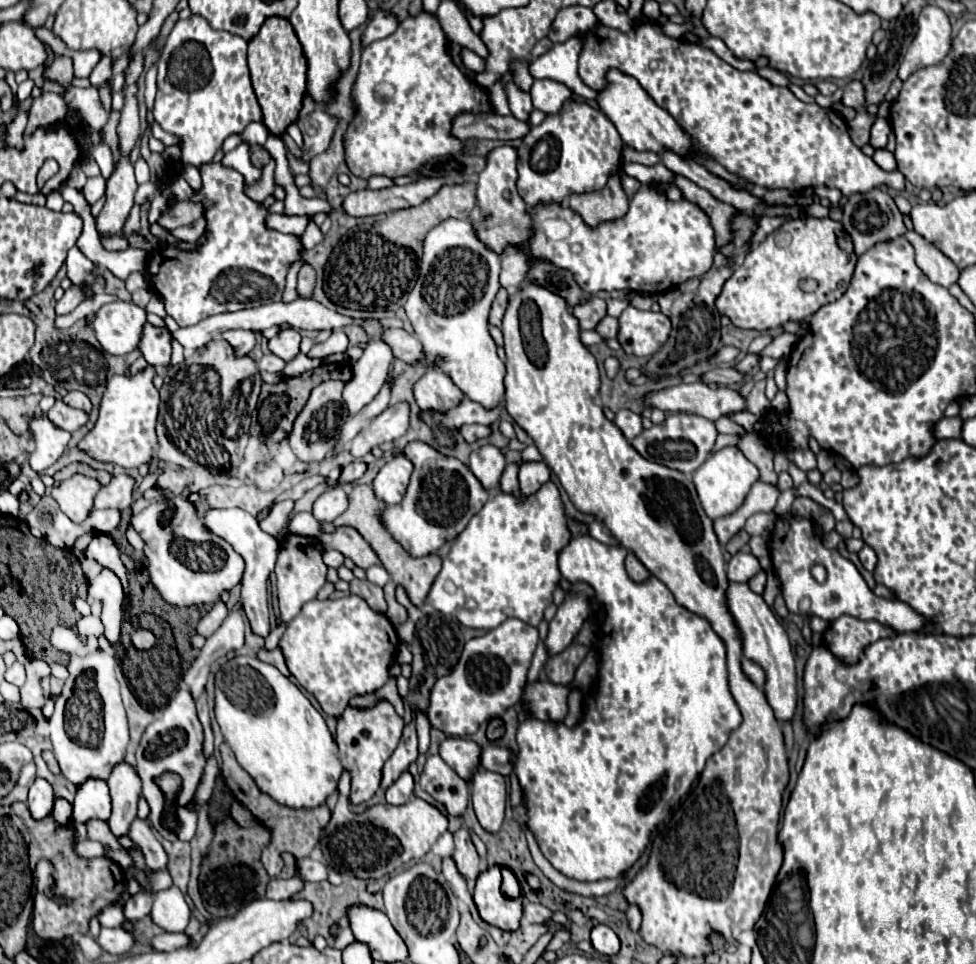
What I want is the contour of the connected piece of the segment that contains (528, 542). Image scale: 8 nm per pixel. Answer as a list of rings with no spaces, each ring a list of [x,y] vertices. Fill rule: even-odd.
[[[552,480],[546,482],[546,488],[542,486],[538,492],[530,496],[522,494],[514,496],[510,492],[498,492],[484,504],[484,508],[468,522],[468,526],[454,540],[448,556],[442,560],[442,570],[430,588],[428,600],[436,610],[458,618],[458,622],[466,628],[492,630],[500,626],[506,618],[518,618],[526,624],[538,626],[544,608],[552,604],[552,592],[560,580],[558,554],[568,542],[570,542],[570,530],[566,510],[560,500],[560,492]],[[544,538],[548,542],[546,550],[534,550],[542,546]],[[494,588],[508,588],[508,590],[504,590],[500,596],[494,598]]]

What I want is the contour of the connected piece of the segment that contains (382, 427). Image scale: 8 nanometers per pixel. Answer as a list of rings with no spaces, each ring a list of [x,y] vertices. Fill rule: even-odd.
[[[400,402],[394,408],[386,408],[380,416],[376,416],[372,420],[372,424],[368,426],[366,432],[358,434],[352,440],[352,448],[350,454],[360,458],[366,456],[374,446],[382,444],[382,442],[390,442],[400,438],[404,432],[408,430],[408,404]]]

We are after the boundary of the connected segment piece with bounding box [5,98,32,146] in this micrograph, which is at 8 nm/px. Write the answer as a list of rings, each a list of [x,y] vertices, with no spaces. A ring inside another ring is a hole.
[[[32,98],[20,102],[16,116],[14,116],[14,119],[10,123],[5,125],[6,144],[8,144],[8,146],[18,146],[18,144],[22,144],[31,104]]]

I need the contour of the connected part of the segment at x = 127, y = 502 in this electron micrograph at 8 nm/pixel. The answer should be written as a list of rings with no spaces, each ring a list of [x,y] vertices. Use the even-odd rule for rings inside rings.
[[[120,474],[120,476],[114,476],[110,480],[110,484],[102,486],[100,492],[94,496],[94,508],[116,508],[116,510],[124,510],[124,508],[130,508],[132,506],[132,498],[130,498],[130,492],[132,492],[132,486],[134,486],[134,480],[126,474]]]

